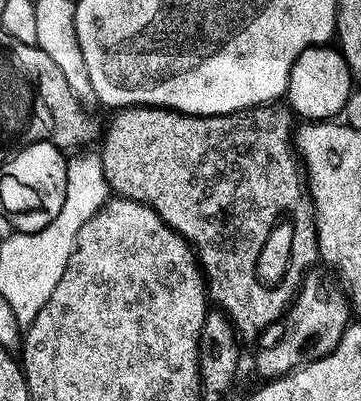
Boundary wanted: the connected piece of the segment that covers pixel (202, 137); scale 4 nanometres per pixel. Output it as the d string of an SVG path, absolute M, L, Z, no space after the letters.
M266 104L264 106L252 106L246 110L236 110L230 114L207 114L202 116L199 114L180 114L178 110L167 110L155 106L126 106L118 109L114 114L117 115L110 120L109 126L107 122L107 129L103 134L105 147L99 150L99 157L109 181L110 191L122 198L134 198L136 202L141 202L144 206L150 206L172 230L185 237L186 242L193 247L203 269L208 297L212 301L214 298L218 302L216 305L224 311L232 325L241 334L243 332L247 337L253 338L260 330L267 329L272 322L279 321L281 314L286 313L287 307L281 302L281 294L269 294L267 290L257 286L257 280L253 278L253 260L255 260L255 252L257 252L263 236L271 238L271 240L273 238L283 238L283 234L279 232L281 228L297 228L297 216L289 216L289 210L297 202L299 194L307 194L307 186L303 181L303 170L299 165L294 143L291 141L291 135L295 130L295 115L292 109L285 104Z

